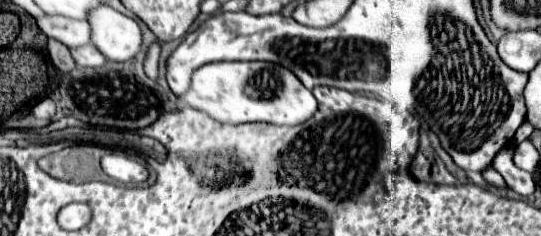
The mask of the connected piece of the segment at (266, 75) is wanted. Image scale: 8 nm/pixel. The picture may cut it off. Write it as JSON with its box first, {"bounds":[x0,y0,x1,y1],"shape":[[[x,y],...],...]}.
{"bounds":[185,61,317,125],"shape":[[[263,61],[207,63],[195,71],[185,97],[189,107],[207,113],[219,123],[265,121],[273,125],[299,125],[317,111],[313,93],[289,69]]]}

